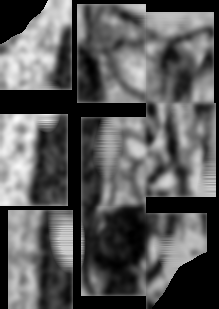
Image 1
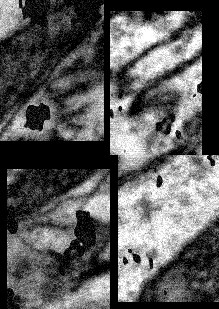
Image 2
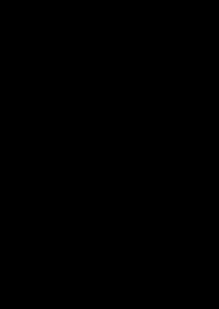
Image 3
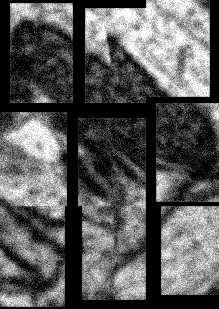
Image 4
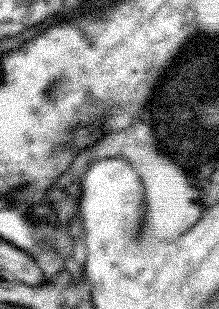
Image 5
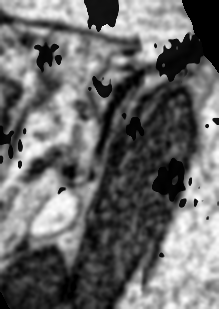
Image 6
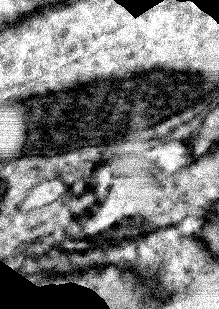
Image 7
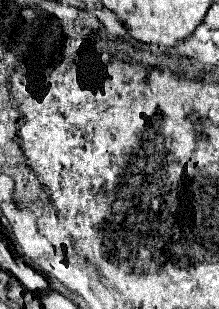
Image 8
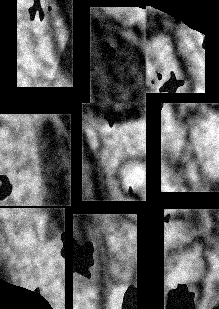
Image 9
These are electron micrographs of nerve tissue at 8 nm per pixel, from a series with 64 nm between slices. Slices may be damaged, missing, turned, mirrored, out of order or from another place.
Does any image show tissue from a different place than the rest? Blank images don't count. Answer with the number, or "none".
8

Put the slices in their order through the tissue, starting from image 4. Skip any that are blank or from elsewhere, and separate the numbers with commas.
4, 6, 7, 2, 1, 9, 5

